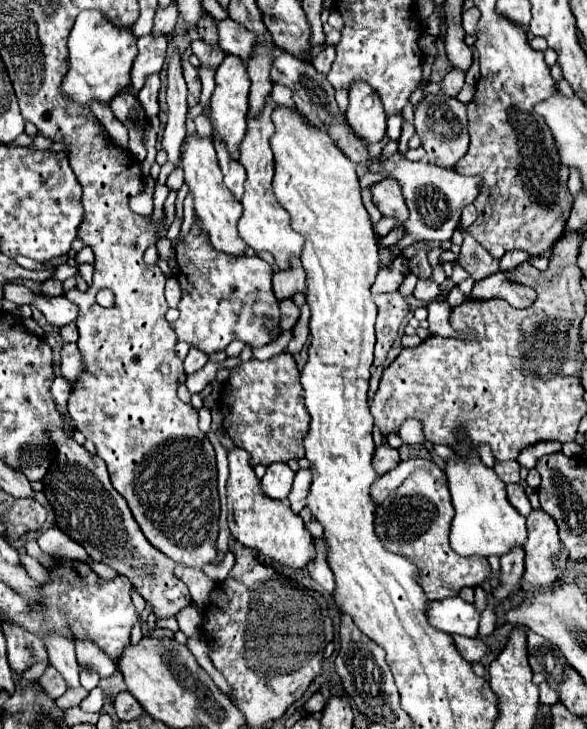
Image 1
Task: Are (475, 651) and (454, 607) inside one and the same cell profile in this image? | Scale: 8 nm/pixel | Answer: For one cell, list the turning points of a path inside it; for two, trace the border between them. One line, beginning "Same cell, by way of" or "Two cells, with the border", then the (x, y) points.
Two cells, with the border (452, 635), (459, 635), (460, 637), (467, 637), (472, 639), (478, 637)

